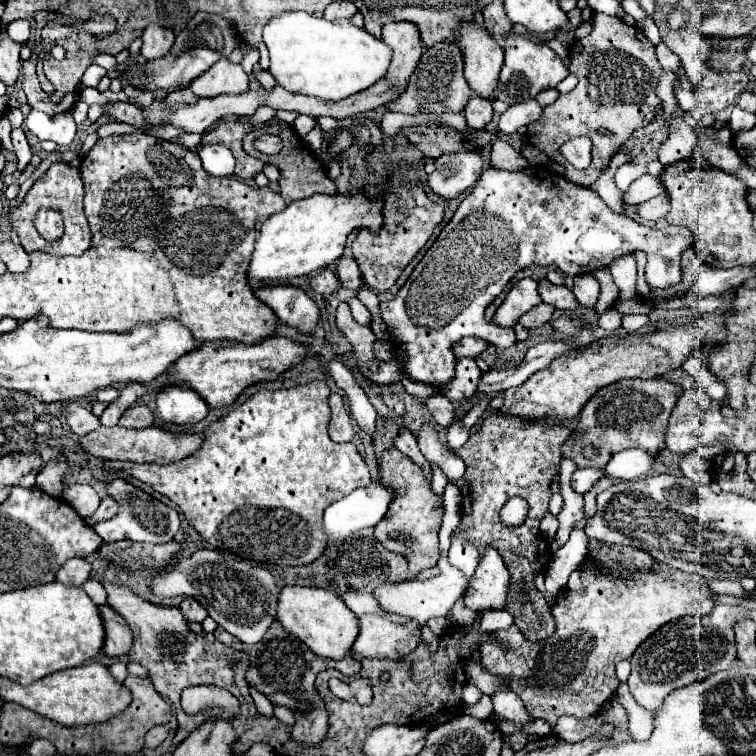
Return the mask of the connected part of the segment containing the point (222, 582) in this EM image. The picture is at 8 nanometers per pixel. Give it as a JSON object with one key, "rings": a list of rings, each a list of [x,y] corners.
{"rings":[[[200,549],[192,557],[180,559],[178,569],[156,575],[150,587],[160,597],[194,597],[220,627],[238,637],[242,643],[258,643],[276,615],[278,585],[274,577],[256,563],[232,559],[224,551],[216,549]]]}

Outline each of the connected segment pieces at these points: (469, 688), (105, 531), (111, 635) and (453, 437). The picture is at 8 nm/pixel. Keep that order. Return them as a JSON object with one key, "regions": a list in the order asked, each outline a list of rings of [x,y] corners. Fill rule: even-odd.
{"regions":[[[[470,683],[462,687],[462,703],[464,703],[464,705],[472,705],[472,703],[476,703],[476,701],[480,699],[480,695],[482,695],[482,693],[480,693],[474,685],[470,685]]],[[[114,477],[112,481],[106,483],[106,493],[112,499],[116,499],[118,513],[112,519],[94,525],[94,531],[104,541],[110,543],[110,541],[120,541],[120,539],[130,539],[130,541],[144,541],[144,543],[164,543],[164,541],[174,539],[174,535],[180,527],[180,519],[172,507],[164,505],[156,497],[148,495],[146,491],[134,487],[132,483],[128,483],[126,479],[120,479],[120,477]]],[[[108,605],[100,607],[102,619],[104,619],[104,627],[106,627],[106,641],[104,641],[104,653],[108,657],[124,657],[130,653],[132,649],[132,633],[128,623],[124,623],[124,619],[112,611]]],[[[454,423],[454,425],[450,425],[450,429],[446,433],[446,443],[448,443],[448,447],[452,451],[456,451],[456,449],[460,449],[468,441],[468,437],[470,437],[468,429],[464,429],[460,423]]]]}

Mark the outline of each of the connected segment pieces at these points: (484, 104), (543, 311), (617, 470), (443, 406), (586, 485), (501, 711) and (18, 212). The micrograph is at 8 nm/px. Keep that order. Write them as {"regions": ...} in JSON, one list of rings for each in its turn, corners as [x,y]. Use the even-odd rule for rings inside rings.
{"regions":[[[[474,95],[468,101],[468,105],[464,109],[464,115],[466,115],[466,121],[468,121],[470,129],[484,129],[492,121],[492,103]]],[[[540,303],[538,307],[534,307],[534,309],[530,309],[528,313],[524,313],[520,319],[518,319],[518,323],[522,325],[522,327],[526,327],[526,329],[530,329],[530,327],[542,327],[544,323],[548,323],[550,321],[550,315],[554,313],[554,307],[550,307],[550,305],[546,305],[546,303]]],[[[642,449],[620,451],[604,467],[604,477],[634,481],[640,475],[644,475],[652,467],[652,463],[654,463],[654,459],[648,453],[644,453]]],[[[436,393],[436,395],[430,395],[426,399],[420,401],[420,405],[424,409],[428,409],[432,413],[432,417],[442,425],[442,427],[448,427],[452,423],[452,413],[450,413],[450,401],[446,395],[442,393]]],[[[576,469],[572,475],[572,487],[576,493],[584,495],[600,477],[602,477],[602,471],[598,469]]],[[[496,685],[496,693],[492,693],[490,699],[494,703],[494,713],[504,719],[510,719],[516,723],[528,723],[532,719],[532,717],[528,717],[524,705],[514,695],[514,691],[510,691],[504,685]]],[[[54,163],[28,191],[24,201],[10,211],[10,223],[14,231],[20,235],[20,243],[26,251],[48,251],[52,255],[82,255],[84,251],[90,249],[90,227],[82,211],[82,197],[84,197],[84,187],[80,179],[80,171],[76,167],[70,167],[66,163]],[[40,209],[54,209],[62,213],[64,217],[64,235],[56,241],[46,241],[34,227],[34,217]]]]}

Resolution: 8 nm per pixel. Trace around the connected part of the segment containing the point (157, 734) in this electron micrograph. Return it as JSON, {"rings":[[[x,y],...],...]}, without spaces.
{"rings":[[[156,725],[156,727],[152,727],[146,733],[146,737],[144,737],[144,747],[156,749],[168,737],[168,733],[170,733],[170,725]]]}

